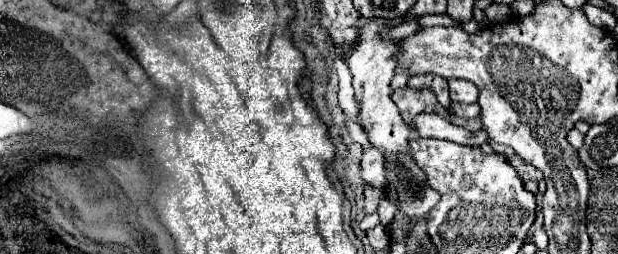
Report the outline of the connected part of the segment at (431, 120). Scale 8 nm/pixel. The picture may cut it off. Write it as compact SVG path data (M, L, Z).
M415 115L415 131L419 137L445 139L459 145L483 145L487 141L485 130L469 131L439 115Z

